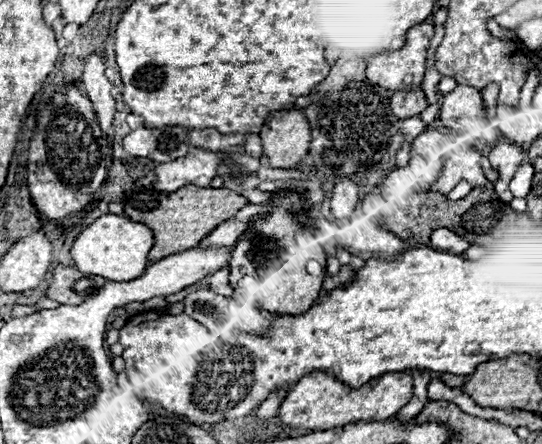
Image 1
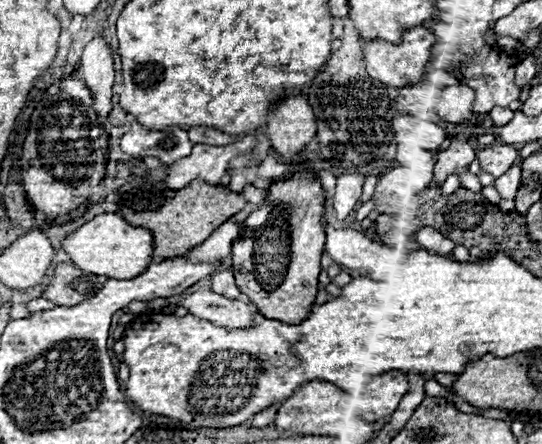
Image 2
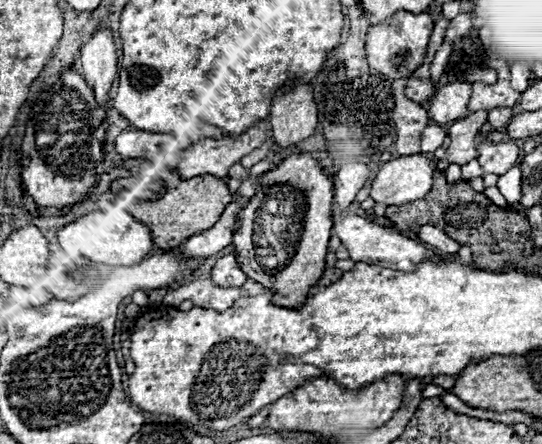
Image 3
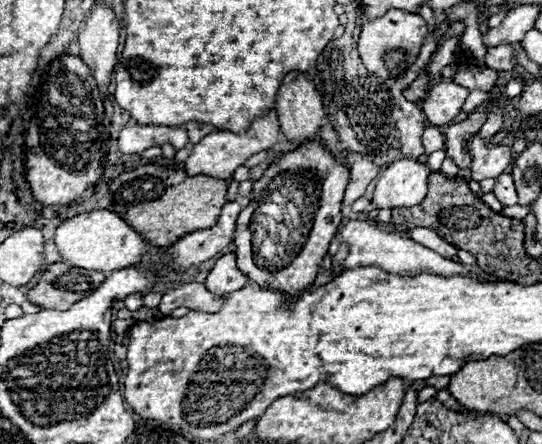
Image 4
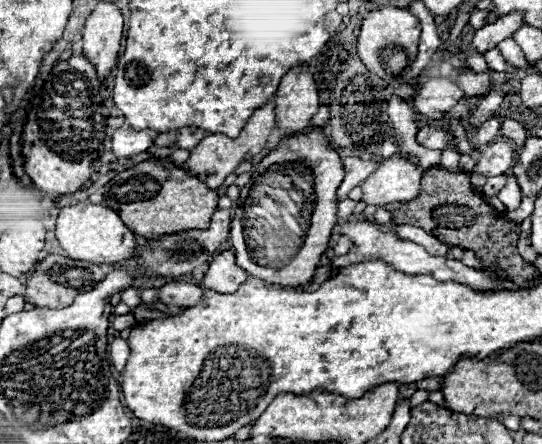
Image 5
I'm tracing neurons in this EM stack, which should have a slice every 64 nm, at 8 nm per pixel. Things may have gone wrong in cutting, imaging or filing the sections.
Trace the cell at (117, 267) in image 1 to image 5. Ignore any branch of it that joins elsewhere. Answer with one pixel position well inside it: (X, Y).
(92, 234)

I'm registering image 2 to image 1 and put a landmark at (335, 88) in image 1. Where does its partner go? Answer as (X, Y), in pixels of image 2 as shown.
(338, 82)

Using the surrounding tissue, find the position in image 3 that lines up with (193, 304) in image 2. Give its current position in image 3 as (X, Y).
(197, 294)

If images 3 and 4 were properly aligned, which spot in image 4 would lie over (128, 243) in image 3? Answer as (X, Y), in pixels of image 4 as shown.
(125, 250)

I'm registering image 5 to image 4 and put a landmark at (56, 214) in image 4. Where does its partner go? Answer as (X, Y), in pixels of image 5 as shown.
(56, 207)

